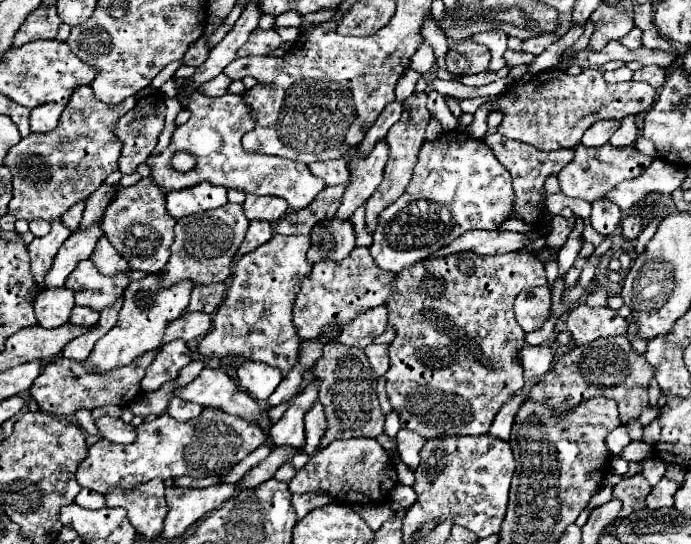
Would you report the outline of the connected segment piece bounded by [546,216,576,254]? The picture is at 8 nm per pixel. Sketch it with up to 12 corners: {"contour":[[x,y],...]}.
{"contour":[[554,216],[552,232],[546,244],[552,254],[558,254],[560,246],[572,232],[576,216]]}

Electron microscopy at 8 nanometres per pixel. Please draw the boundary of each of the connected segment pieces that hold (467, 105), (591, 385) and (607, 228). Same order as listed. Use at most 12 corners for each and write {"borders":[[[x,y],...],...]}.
{"borders":[[[500,95],[462,100],[459,105],[463,113],[474,114],[488,100]],[[626,336],[564,352],[530,390],[556,412],[594,396],[626,424],[652,366]],[[610,200],[592,202],[591,224],[608,236],[618,228],[622,210]]]}

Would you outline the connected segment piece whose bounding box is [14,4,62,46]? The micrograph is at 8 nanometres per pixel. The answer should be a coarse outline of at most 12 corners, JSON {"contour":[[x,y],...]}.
{"contour":[[40,4],[16,32],[14,46],[56,38],[62,20]]}

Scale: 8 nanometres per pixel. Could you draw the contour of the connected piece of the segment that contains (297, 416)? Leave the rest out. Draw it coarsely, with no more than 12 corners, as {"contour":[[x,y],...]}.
{"contour":[[316,380],[272,424],[274,446],[304,448],[304,414],[318,400]]}

